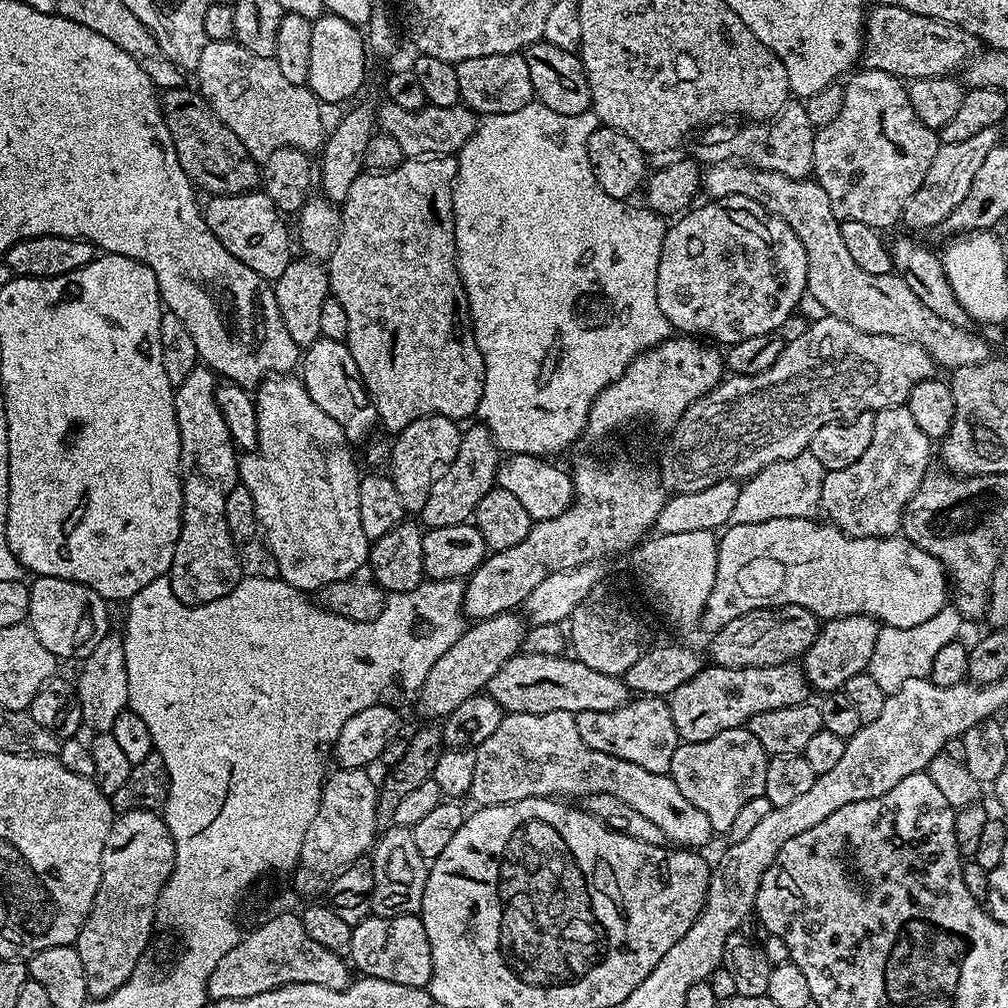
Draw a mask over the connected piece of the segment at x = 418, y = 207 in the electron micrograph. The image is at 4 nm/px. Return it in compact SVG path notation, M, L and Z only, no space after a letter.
M434 156L431 158L408 158L389 172L365 171L350 186L350 194L344 200L340 214L341 226L333 254L326 261L328 287L331 299L342 302L346 319L350 322L347 345L358 366L358 374L376 407L376 418L385 424L392 434L398 433L410 422L423 416L445 416L457 422L464 422L467 416L475 417L480 410L482 390L486 382L484 359L478 350L478 342L472 333L472 320L468 316L468 299L456 265L456 235L454 234L454 210L452 209L452 185L456 183L456 156Z

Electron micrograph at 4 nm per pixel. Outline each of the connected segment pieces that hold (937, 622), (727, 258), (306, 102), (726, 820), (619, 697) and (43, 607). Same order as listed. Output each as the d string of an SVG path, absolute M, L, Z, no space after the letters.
M945 606L942 610L938 610L938 614L934 614L934 618L921 622L919 626L881 627L878 642L874 642L874 654L868 663L867 672L886 693L896 692L902 686L902 682L910 682L910 678L927 678L938 650L942 650L946 642L961 635L960 624L962 625L962 617L956 607Z
M722 196L709 199L707 202L709 204L704 204L701 208L696 206L683 213L675 221L677 224L673 228L671 225L664 233L662 258L658 262L658 306L662 306L662 314L666 314L666 318L677 333L687 334L693 338L707 338L720 346L737 344L742 342L742 338L754 338L754 334L770 334L783 329L785 322L799 309L796 307L799 306L800 299L805 299L808 290L806 250L802 247L798 234L794 234L794 230L790 230L790 226L786 226L786 222L782 222L782 218L770 214L762 206L758 206L758 202L754 202L750 198Z
M235 39L209 40L202 50L200 65L194 70L194 76L204 83L202 85L204 97L216 117L240 139L242 146L253 160L263 162L279 148L300 148L312 154L321 147L326 136L324 120L320 117L321 101L317 100L307 86L288 81L283 76L282 70L278 70L275 59L258 58L258 54L250 54L250 50L237 44Z
M741 726L722 730L722 734L706 738L706 742L680 743L670 762L670 775L685 798L706 814L713 833L726 834L742 805L750 798L764 795L769 759L768 752L762 750L762 742L750 734L747 726Z
M521 651L506 662L488 682L487 695L498 702L505 713L550 714L551 712L585 712L618 710L630 699L630 690L618 676L598 674L582 661L563 656L530 654Z
M37 576L28 584L28 589L30 590L30 614L26 623L34 630L34 634L38 634L38 642L42 642L42 646L46 646L46 650L50 650L50 654L54 654L57 661L82 661L90 654L90 650L94 650L94 646L98 646L98 642L102 642L104 636L109 635L109 601L103 600L98 593L90 590L90 586L66 578Z

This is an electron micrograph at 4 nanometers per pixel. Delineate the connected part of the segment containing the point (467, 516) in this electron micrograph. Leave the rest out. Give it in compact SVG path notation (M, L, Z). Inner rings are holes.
M465 427L458 446L458 458L454 458L446 474L442 474L442 478L430 486L426 506L422 506L418 514L419 523L425 529L469 523L475 517L478 502L482 502L482 498L486 498L486 494L496 484L496 469L499 468L501 459L502 453L487 428Z

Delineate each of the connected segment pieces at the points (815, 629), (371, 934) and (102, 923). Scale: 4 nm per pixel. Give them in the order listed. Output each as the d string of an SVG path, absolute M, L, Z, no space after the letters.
M783 604L780 608L759 608L753 612L734 618L734 622L726 622L722 630L711 633L706 656L717 668L765 668L799 661L814 638L820 633L821 621L810 610L793 604Z
M369 914L352 929L350 960L357 973L419 988L427 988L434 966L434 958L430 958L430 938L426 938L426 926L422 926L419 915L386 918Z
M150 808L130 810L119 813L113 819L110 838L106 838L102 854L102 878L98 894L74 945L78 950L78 958L82 958L82 970L86 970L86 990L89 997L114 994L114 990L118 990L118 986L122 986L128 981L130 974L134 974L138 958L142 958L153 938L152 927L158 898L173 870L174 838L170 838L170 830L164 824L163 815L159 811Z

